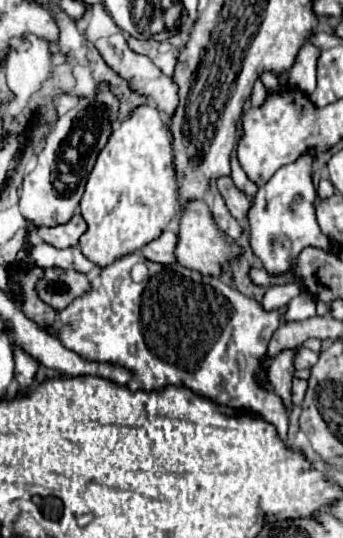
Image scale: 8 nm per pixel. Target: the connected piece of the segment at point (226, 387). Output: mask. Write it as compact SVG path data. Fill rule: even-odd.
M130 253L106 269L88 273L92 289L90 293L74 299L66 309L60 309L58 339L64 347L78 351L84 359L98 359L106 363L122 363L122 367L134 369L134 379L128 383L132 391L152 391L166 385L190 387L196 395L212 399L214 403L244 409L274 423L278 435L286 439L288 433L288 411L284 401L258 381L260 361L266 357L270 335L282 325L286 305L274 311L266 311L262 303L236 291L230 283L218 277L206 277L198 271L186 269L180 263L162 265L148 261L140 253ZM136 263L148 267L148 279L136 283L130 271Z

